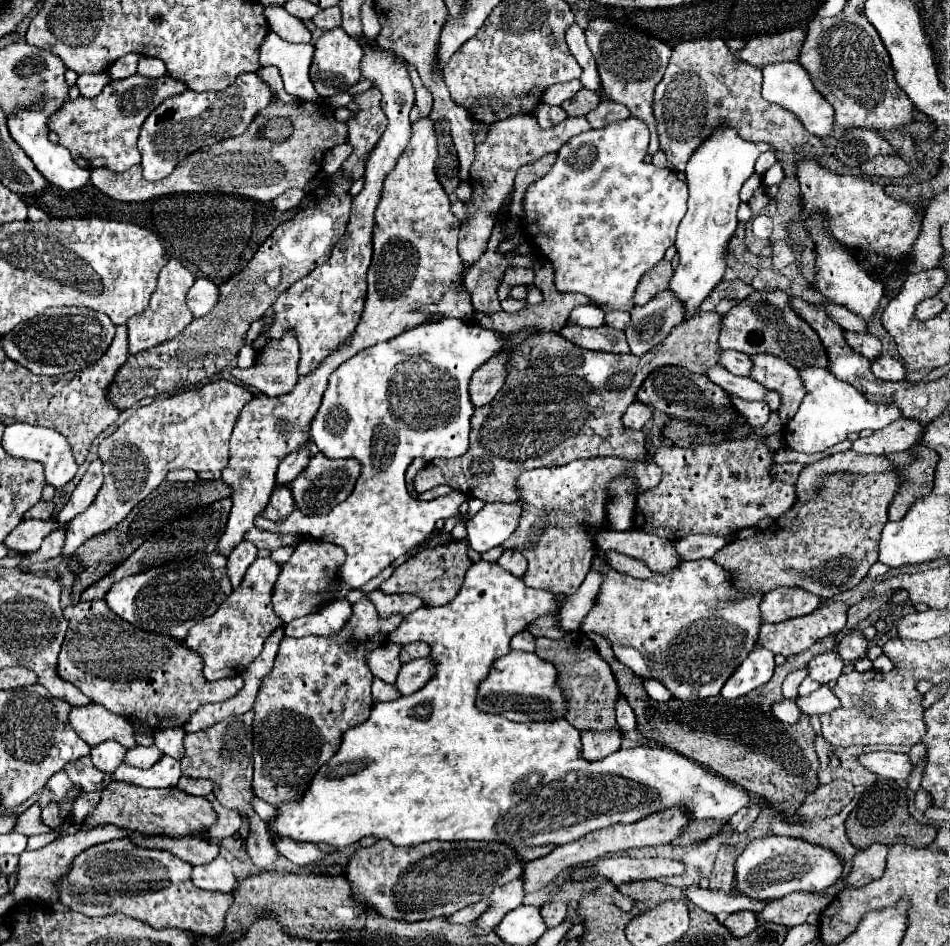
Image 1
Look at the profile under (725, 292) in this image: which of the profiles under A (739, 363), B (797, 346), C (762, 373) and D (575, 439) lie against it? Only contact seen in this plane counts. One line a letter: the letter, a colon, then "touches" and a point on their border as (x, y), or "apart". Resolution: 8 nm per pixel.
A: apart
B: touches (740, 302)
C: apart
D: touches (712, 311)

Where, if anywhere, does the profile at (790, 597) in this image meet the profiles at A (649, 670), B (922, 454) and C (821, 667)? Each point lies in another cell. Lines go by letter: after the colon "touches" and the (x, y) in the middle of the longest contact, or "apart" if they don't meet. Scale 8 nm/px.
A: touches (759, 609)
B: apart
C: apart

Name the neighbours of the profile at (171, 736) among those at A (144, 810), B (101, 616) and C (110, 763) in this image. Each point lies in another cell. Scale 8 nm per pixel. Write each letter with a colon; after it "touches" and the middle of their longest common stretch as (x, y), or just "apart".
A: apart
B: touches (168, 728)
C: apart

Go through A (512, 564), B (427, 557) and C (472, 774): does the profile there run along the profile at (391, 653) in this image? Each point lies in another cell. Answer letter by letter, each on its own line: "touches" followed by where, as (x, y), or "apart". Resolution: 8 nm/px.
A: apart
B: apart
C: touches (393, 643)

